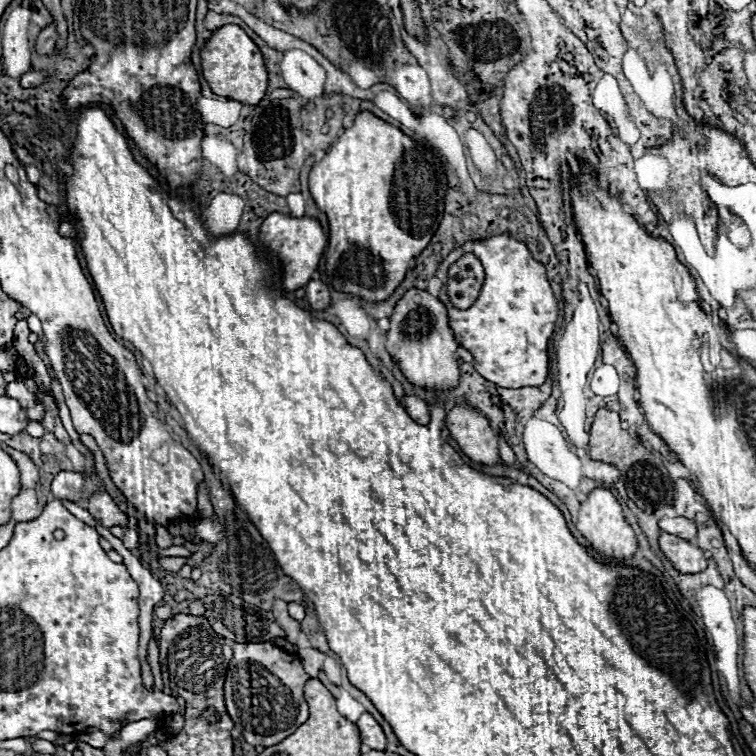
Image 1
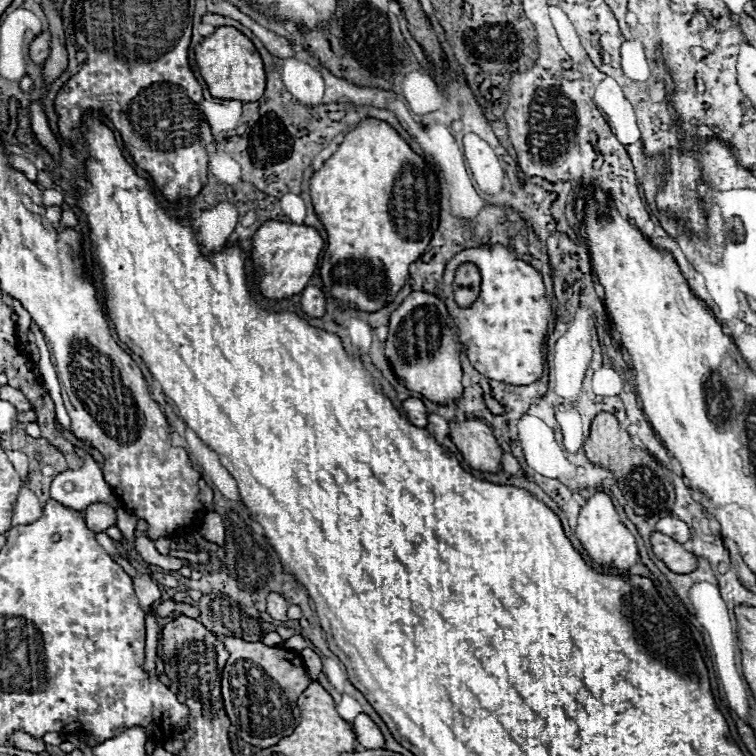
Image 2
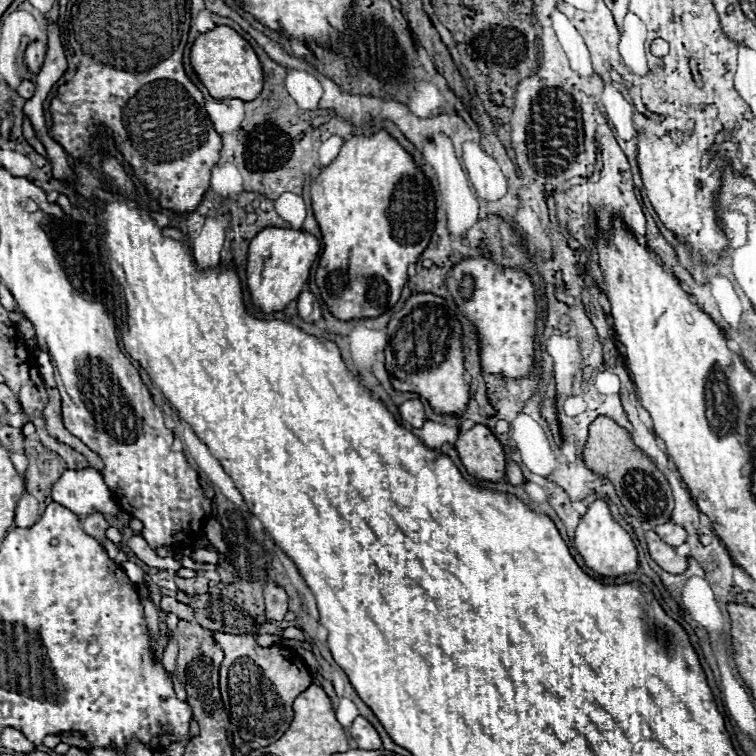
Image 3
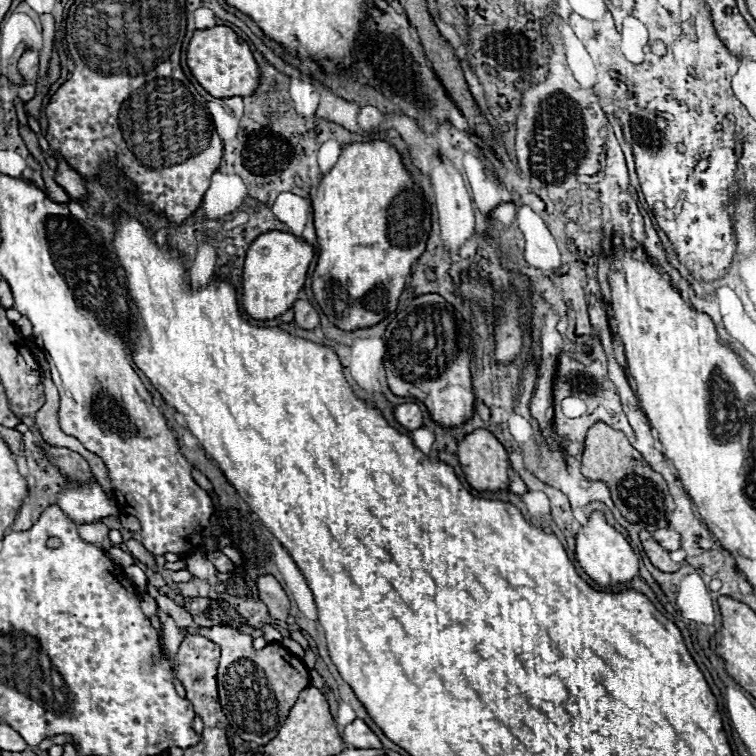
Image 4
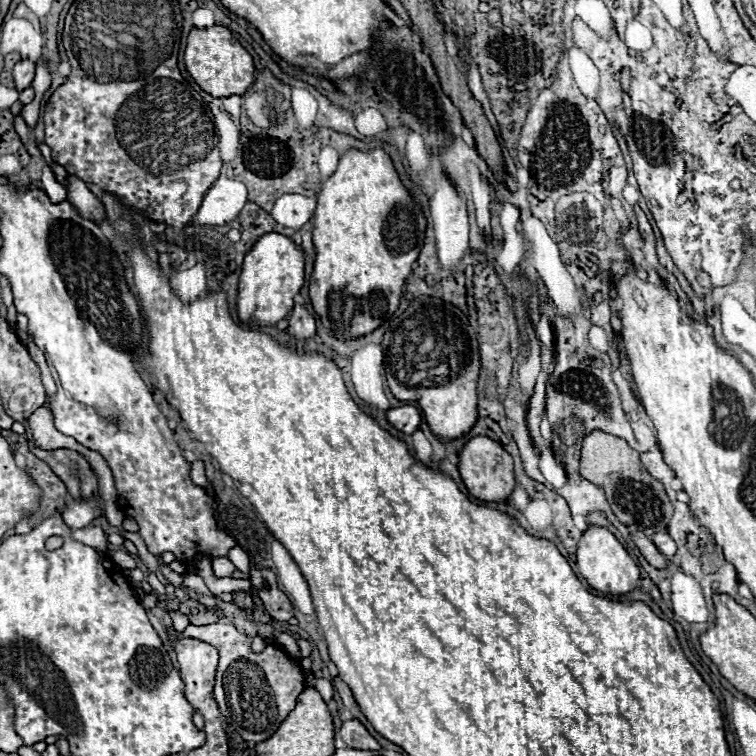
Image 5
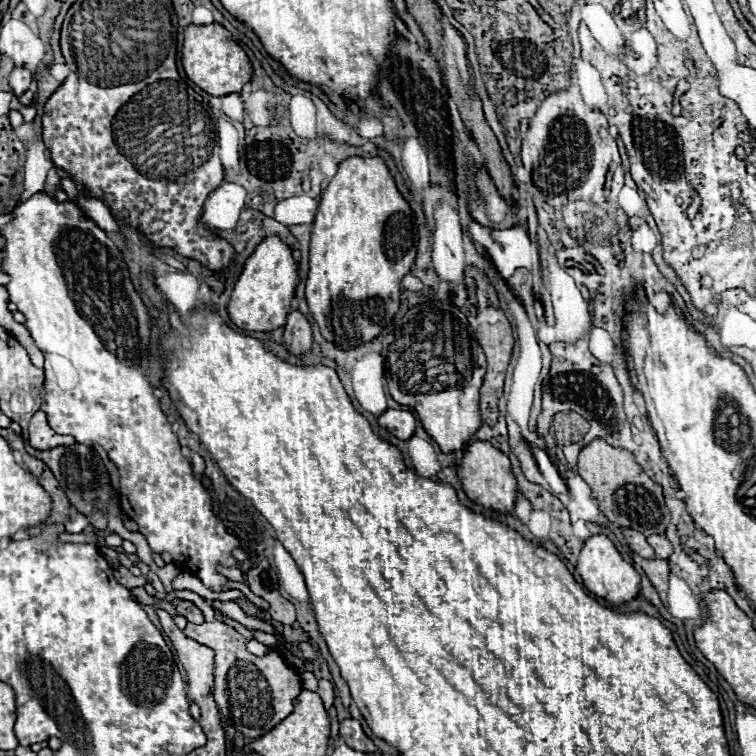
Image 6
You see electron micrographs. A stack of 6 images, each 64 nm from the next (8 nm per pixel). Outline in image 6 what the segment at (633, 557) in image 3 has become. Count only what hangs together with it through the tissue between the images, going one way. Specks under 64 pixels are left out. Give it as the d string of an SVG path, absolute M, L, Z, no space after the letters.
M594 534L584 542L578 554L576 570L582 576L584 586L596 596L604 598L610 606L622 606L624 602L632 600L640 592L640 574L632 566L632 562L622 558L616 544L606 534Z

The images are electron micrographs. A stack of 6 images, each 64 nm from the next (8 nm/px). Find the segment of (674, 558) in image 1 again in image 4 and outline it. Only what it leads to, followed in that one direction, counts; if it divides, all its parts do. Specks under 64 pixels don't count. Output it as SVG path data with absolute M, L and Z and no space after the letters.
M642 530L642 532L640 532L640 540L642 540L642 546L644 546L648 558L652 560L652 564L654 564L656 568L660 568L662 572L676 572L676 570L682 566L682 562L670 560L670 552L664 550L664 548L652 538L650 532Z

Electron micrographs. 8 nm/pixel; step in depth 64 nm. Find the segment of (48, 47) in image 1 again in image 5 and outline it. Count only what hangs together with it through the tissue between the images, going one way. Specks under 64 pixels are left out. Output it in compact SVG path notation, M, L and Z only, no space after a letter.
M28 58L20 60L14 66L14 82L16 82L18 90L24 90L30 86L30 82L34 80L34 70L36 70L36 62L28 60Z

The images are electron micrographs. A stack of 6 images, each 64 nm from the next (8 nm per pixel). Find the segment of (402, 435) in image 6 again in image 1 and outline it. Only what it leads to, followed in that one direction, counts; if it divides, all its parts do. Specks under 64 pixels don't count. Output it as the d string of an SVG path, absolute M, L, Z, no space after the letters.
M406 396L404 398L404 408L410 414L410 418L416 420L418 424L428 424L430 422L428 404L422 398L418 398L418 396Z

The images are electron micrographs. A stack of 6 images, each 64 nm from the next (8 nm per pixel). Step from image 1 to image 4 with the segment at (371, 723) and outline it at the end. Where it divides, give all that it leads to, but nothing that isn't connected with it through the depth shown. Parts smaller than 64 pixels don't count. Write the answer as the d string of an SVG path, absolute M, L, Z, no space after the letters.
M356 718L352 724L348 724L342 732L342 738L346 744L352 744L354 748L382 748L378 736L364 724L364 720Z

